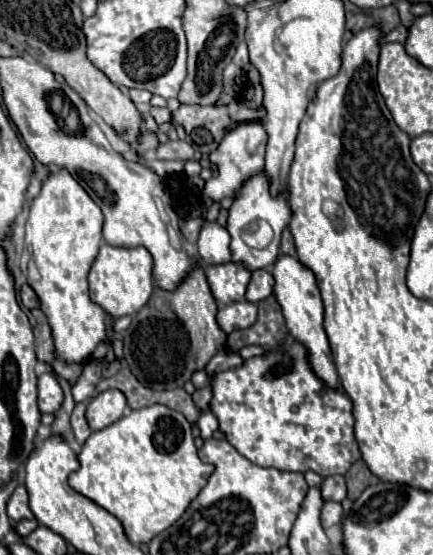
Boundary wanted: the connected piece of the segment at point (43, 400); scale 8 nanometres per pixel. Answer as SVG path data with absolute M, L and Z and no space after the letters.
M52 373L38 377L38 407L42 413L54 413L62 403L62 387Z

